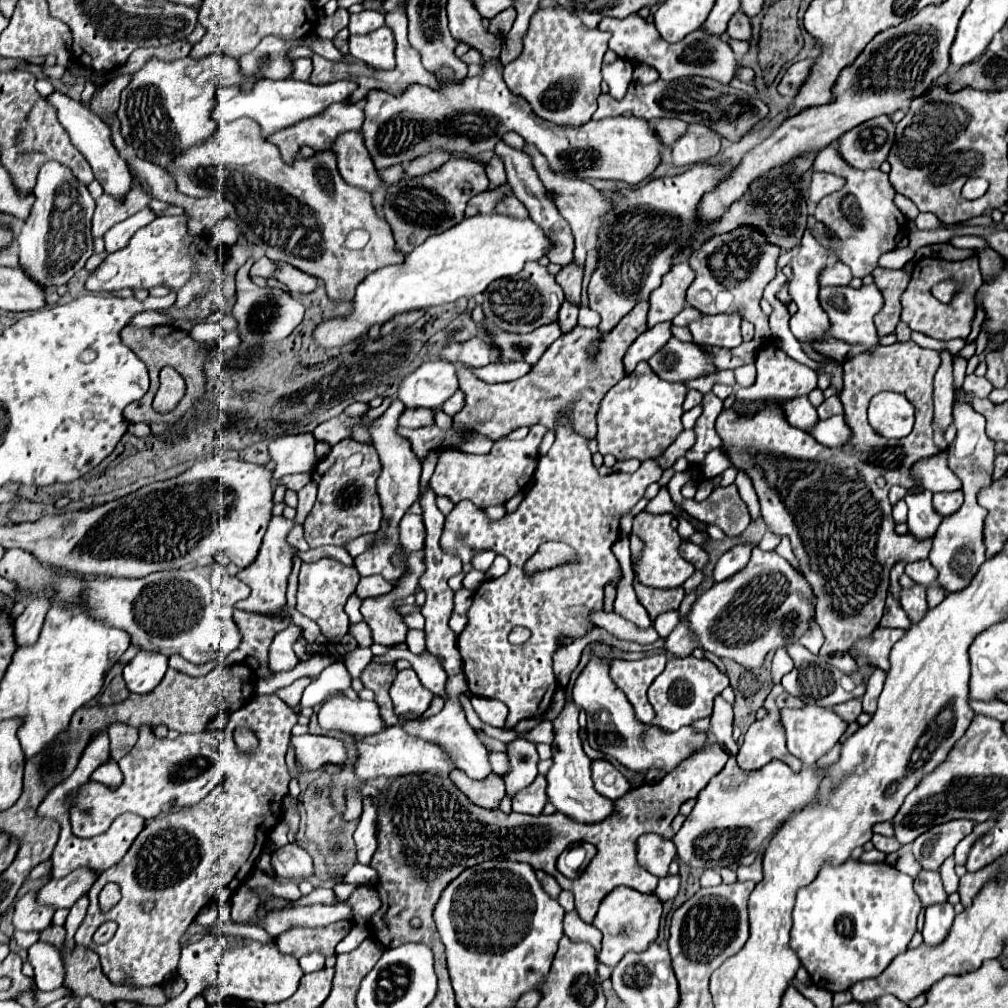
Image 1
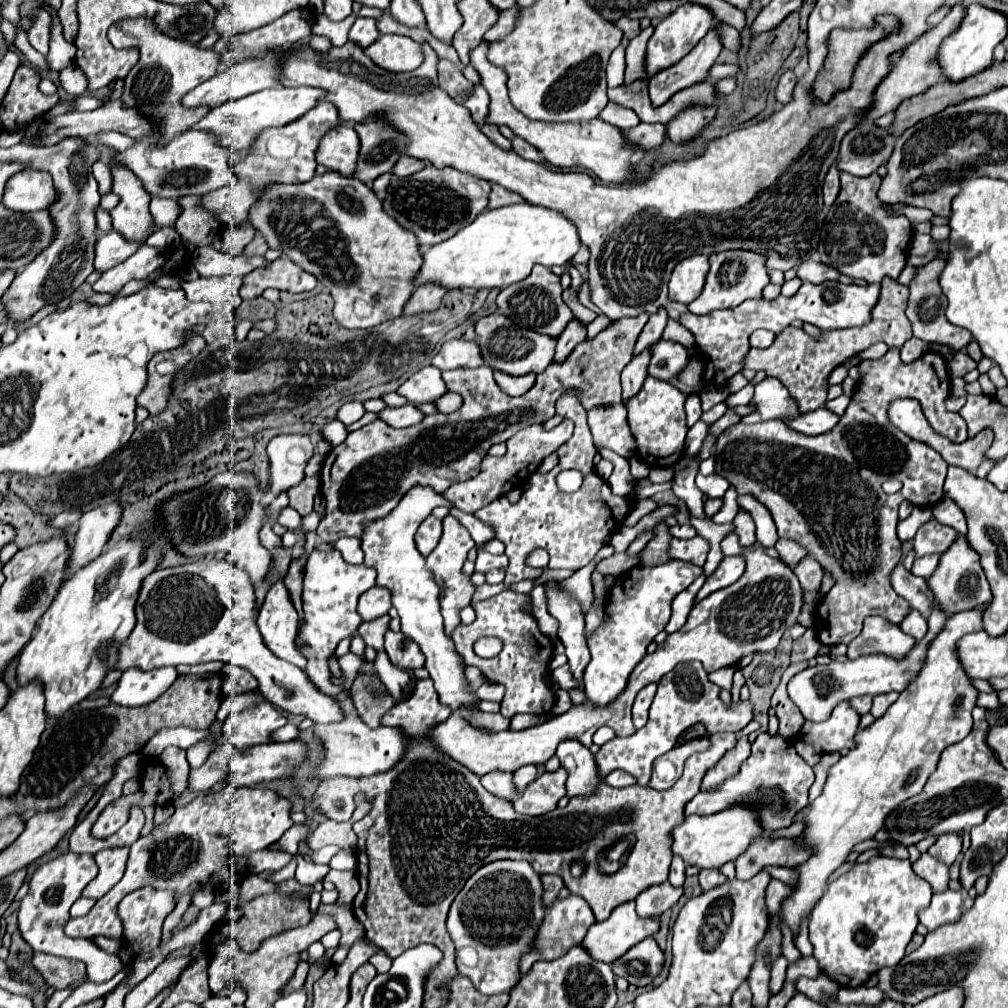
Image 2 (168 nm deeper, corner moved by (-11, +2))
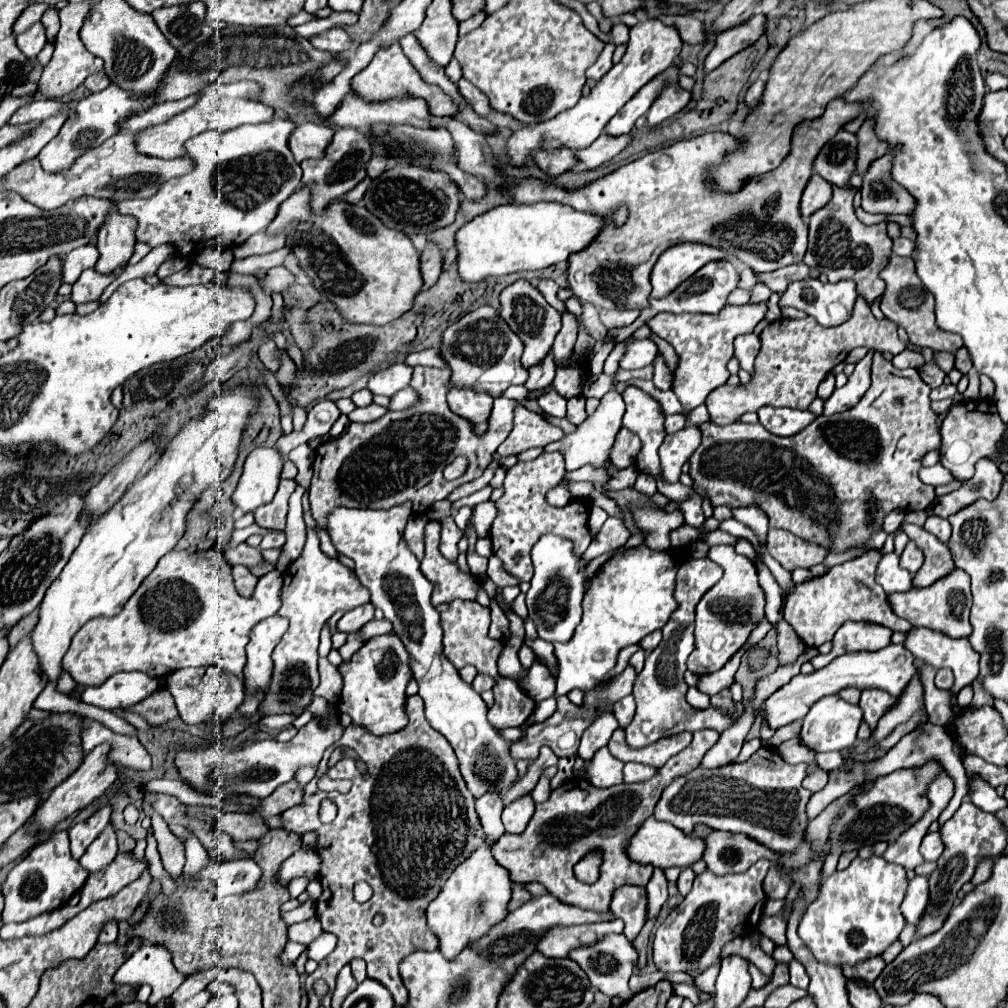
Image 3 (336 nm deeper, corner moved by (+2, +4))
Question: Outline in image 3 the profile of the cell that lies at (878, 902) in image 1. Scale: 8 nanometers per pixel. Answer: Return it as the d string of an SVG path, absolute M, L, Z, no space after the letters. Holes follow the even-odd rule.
M872 856L868 860L856 858L846 870L834 872L824 880L820 896L802 916L798 936L820 962L854 966L866 958L880 956L892 942L898 940L906 924L900 912L906 886L908 878L904 868L884 864L880 856Z

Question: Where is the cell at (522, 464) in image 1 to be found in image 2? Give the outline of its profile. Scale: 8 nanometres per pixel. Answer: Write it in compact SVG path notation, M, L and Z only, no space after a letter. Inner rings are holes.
M563 420L553 430L543 430L539 424L523 428L513 438L509 438L505 456L501 456L501 458L497 458L497 456L485 456L483 462L481 462L481 472L477 474L477 478L453 484L449 490L445 490L443 498L447 498L455 508L473 514L479 508L483 508L483 506L491 504L493 500L497 500L497 498L505 496L507 492L511 492L519 484L519 472L521 470L537 470L539 464L543 462L543 458L547 458L561 444L565 444L571 438L571 434L573 434L573 422L571 420Z

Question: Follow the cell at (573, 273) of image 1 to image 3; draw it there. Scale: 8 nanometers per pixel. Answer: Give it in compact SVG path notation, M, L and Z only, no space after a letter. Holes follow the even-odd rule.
M564 312L562 314L562 330L556 336L556 342L554 342L554 348L552 348L556 368L560 368L572 356L576 336L578 336L578 322L570 312Z

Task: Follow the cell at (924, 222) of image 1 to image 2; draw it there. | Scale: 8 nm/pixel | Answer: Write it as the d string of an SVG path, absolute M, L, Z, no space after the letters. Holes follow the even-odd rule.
M907 206L907 208L901 208L901 210L895 210L899 214L905 214L913 224L917 222L929 222L933 218L933 214L925 208L915 208L915 206Z

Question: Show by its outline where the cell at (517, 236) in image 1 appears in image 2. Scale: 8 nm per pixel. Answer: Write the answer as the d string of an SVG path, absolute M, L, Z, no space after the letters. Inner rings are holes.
M513 204L481 212L469 226L423 254L423 266L413 278L415 286L437 284L445 290L505 288L531 274L535 264L547 268L569 262L579 250L577 228L559 212L539 206Z

